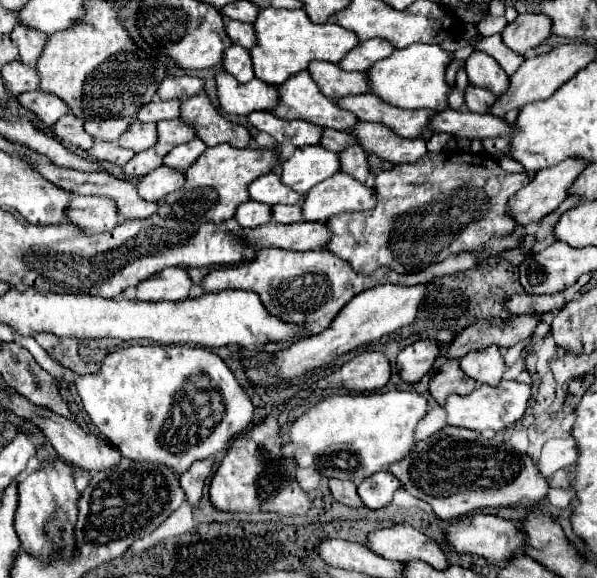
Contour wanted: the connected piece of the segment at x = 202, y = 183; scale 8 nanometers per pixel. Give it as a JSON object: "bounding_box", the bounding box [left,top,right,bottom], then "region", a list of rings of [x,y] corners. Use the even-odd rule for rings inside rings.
{"bounding_box":[163,144,279,224],"region":[[[229,144],[207,148],[185,170],[185,184],[177,192],[165,196],[163,202],[167,202],[169,206],[169,216],[173,216],[175,220],[189,220],[191,224],[193,222],[201,224],[201,220],[219,224],[223,220],[233,218],[237,206],[249,200],[247,192],[249,182],[273,170],[277,158],[279,154],[275,150],[249,150],[249,148],[239,150],[231,148]]]}

